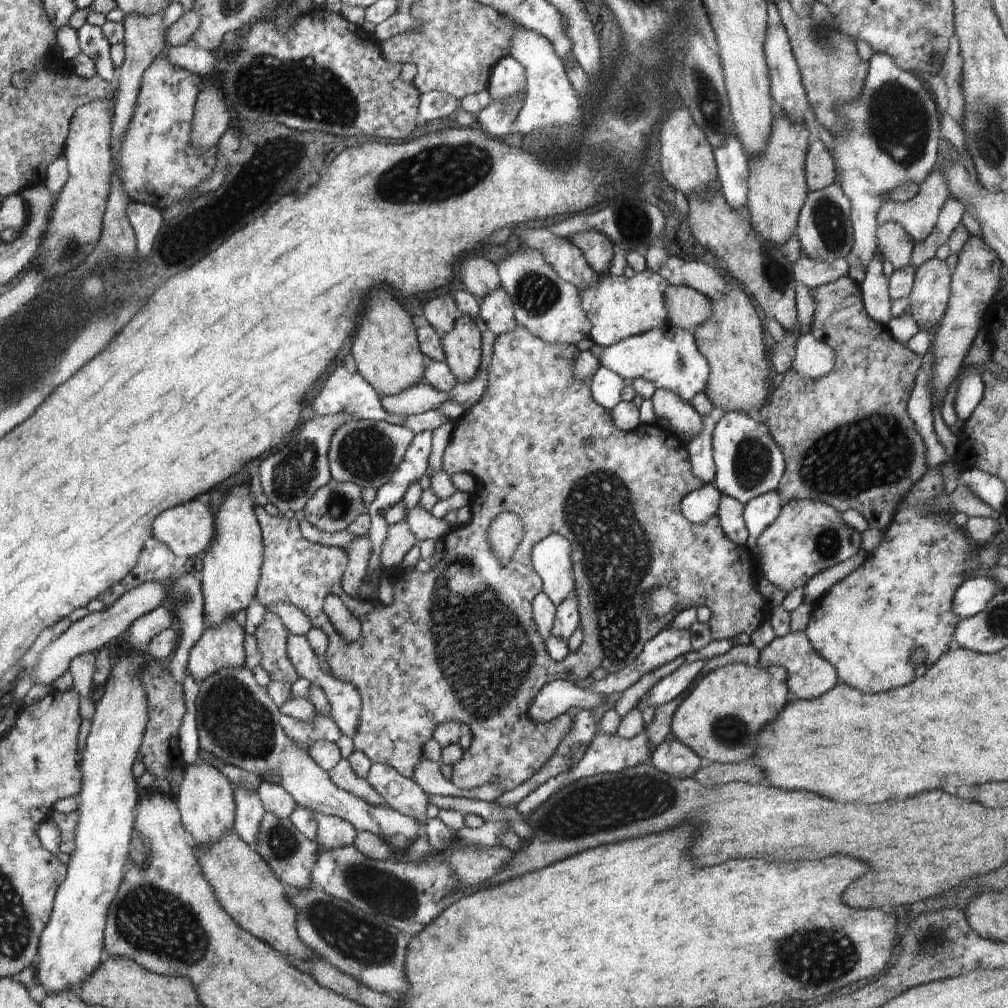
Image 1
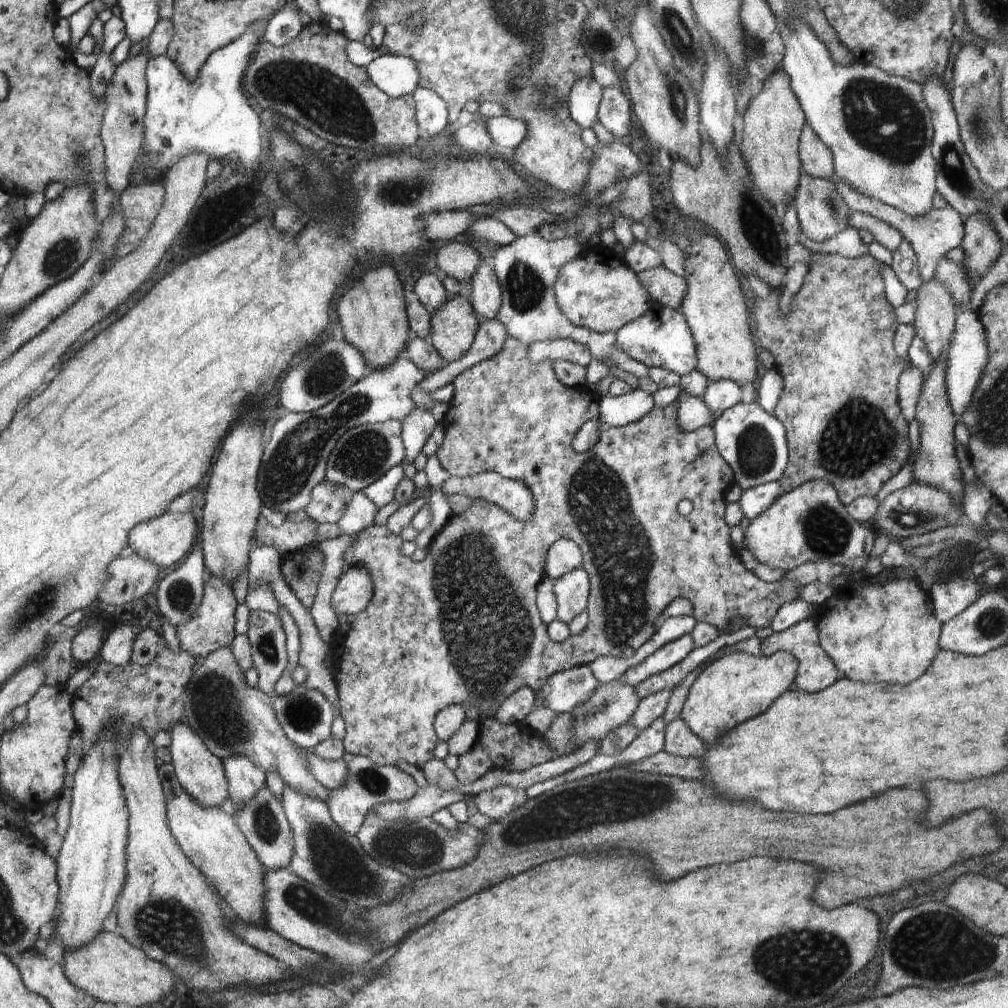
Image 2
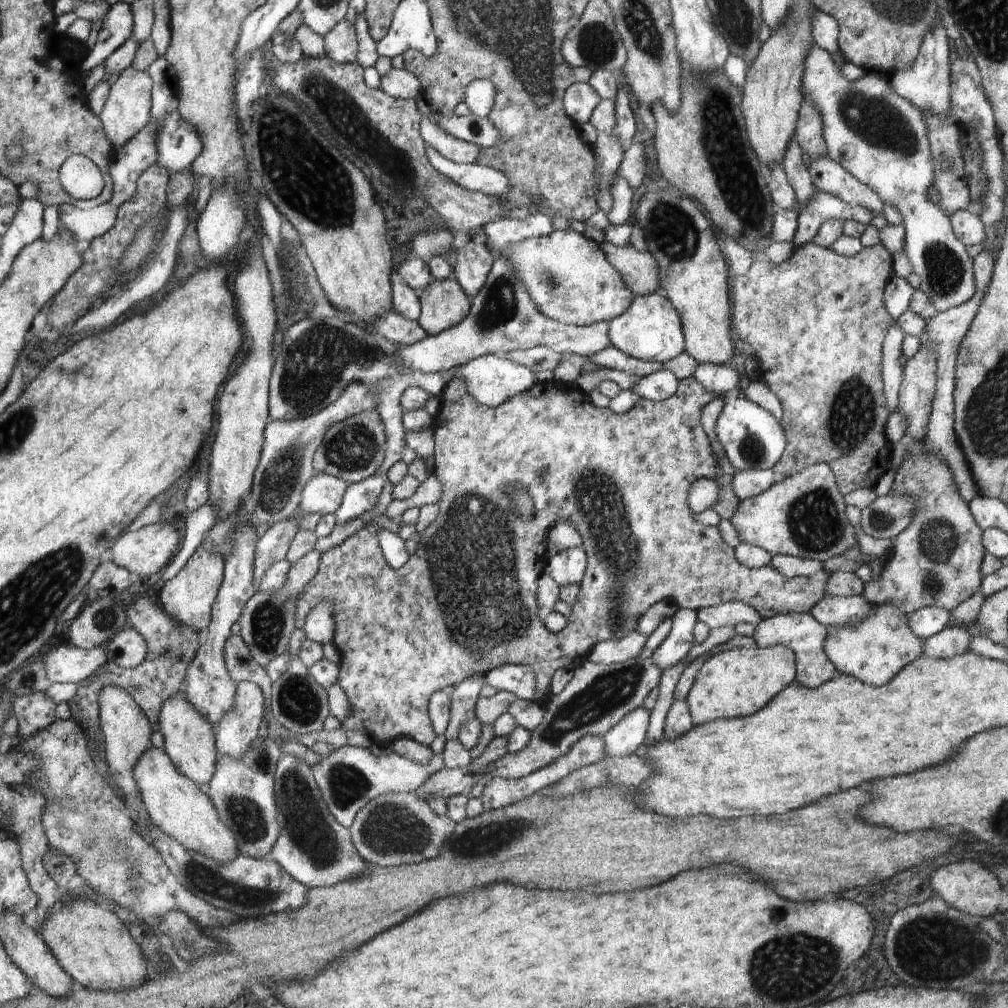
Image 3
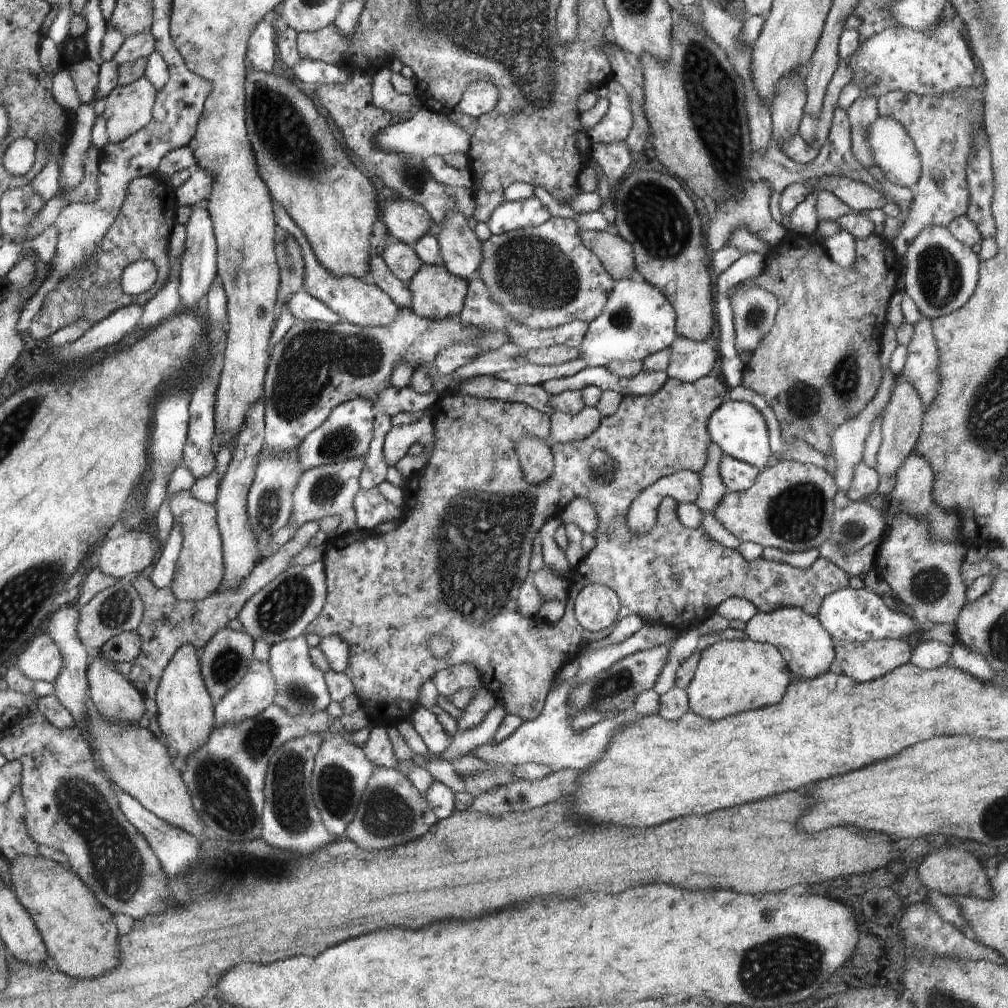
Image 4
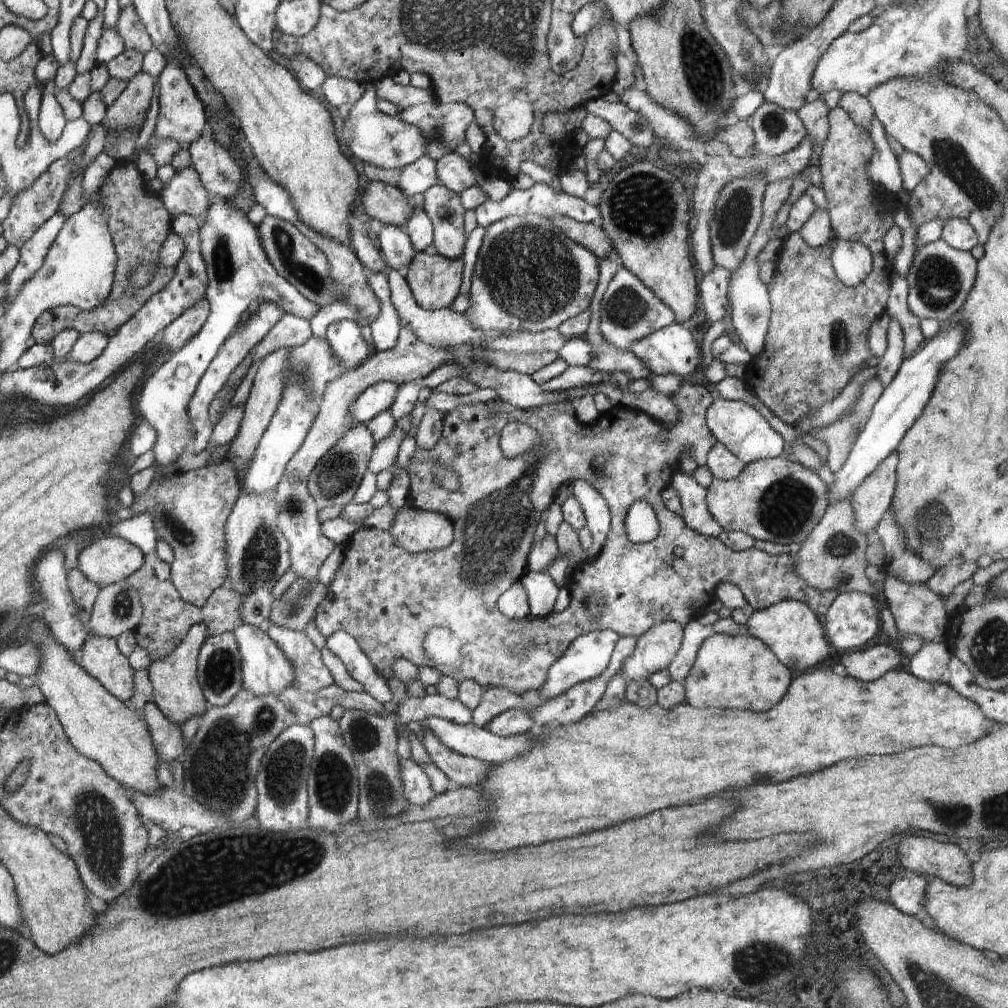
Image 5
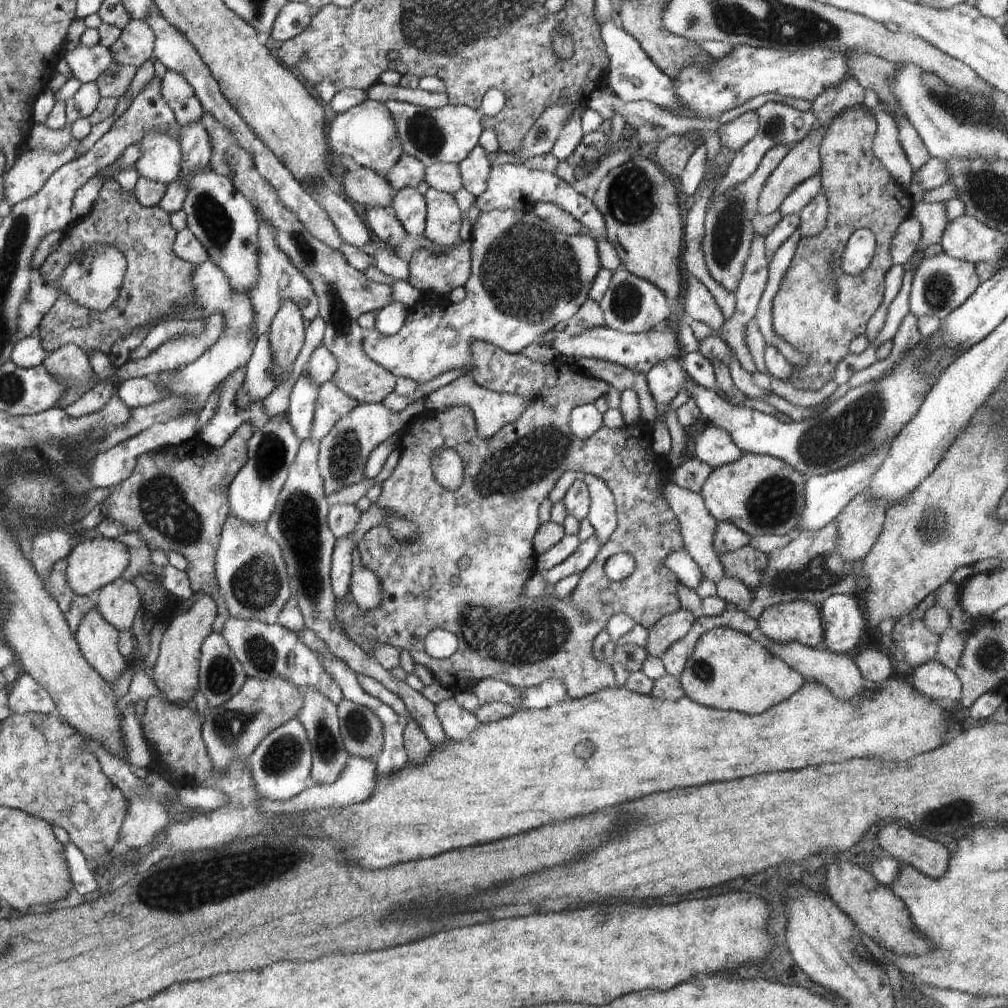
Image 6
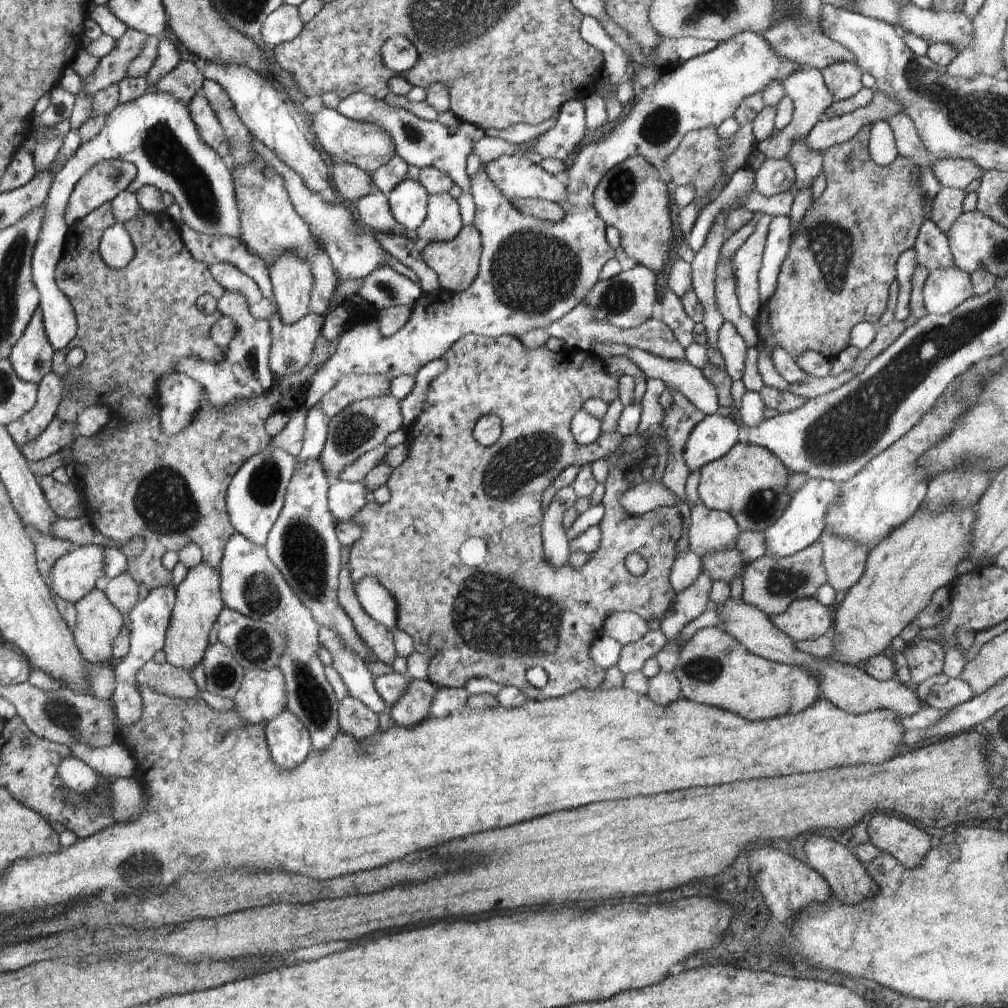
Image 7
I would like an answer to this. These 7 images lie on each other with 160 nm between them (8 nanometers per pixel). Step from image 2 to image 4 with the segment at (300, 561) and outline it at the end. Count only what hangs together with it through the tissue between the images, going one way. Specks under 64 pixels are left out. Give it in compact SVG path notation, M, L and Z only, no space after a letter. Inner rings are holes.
M708 375L691 383L669 377L664 386L656 394L639 397L632 395L623 396L618 405L618 410L610 416L602 416L598 428L590 436L580 441L568 441L567 443L551 446L553 471L550 478L538 486L529 485L524 480L520 462L515 454L515 442L522 439L525 435L533 435L538 439L548 439L553 429L553 417L541 413L524 403L511 403L500 399L478 399L465 395L456 389L446 390L446 392L440 394L430 408L430 416L432 416L433 429L435 430L434 452L429 458L428 464L409 478L408 486L403 490L405 494L404 518L402 518L398 528L389 533L376 534L370 530L358 528L358 530L343 536L332 535L328 537L324 544L325 553L322 560L327 584L326 600L320 614L306 626L305 630L305 634L318 634L320 638L332 635L339 636L349 646L351 653L349 654L349 663L344 673L346 673L346 676L348 676L353 684L354 695L359 698L360 704L362 704L362 708L367 712L372 726L386 727L387 724L398 724L400 720L405 718L409 720L408 716L413 713L415 706L418 704L417 700L420 690L422 690L422 685L427 680L432 681L435 674L441 670L448 667L453 668L452 664L456 664L457 666L462 663L468 663L479 670L485 688L488 688L488 690L495 694L498 704L503 706L508 714L518 715L525 721L535 721L542 714L547 694L551 691L561 668L571 660L578 658L581 653L584 653L591 642L606 639L616 628L618 622L631 614L643 618L645 624L654 622L680 630L682 625L704 620L714 608L727 598L742 597L749 600L762 613L769 613L770 611L784 607L800 607L810 614L810 616L816 617L826 595L849 586L850 577L843 570L840 570L838 565L828 562L826 559L819 558L810 569L805 570L792 567L787 563L766 560L762 557L748 562L738 552L738 549L730 550L722 546L719 542L711 539L704 529L689 529L682 526L677 513L679 504L673 497L666 497L660 501L657 508L655 525L646 534L638 534L628 526L626 520L628 511L631 504L640 496L643 490L652 488L662 478L674 477L680 471L692 471L698 474L704 468L707 461L707 448L711 443L707 422L710 415L719 406L722 406L725 400L728 400L728 394L729 389L724 382L720 381L716 376ZM577 498L590 500L599 521L593 534L596 537L595 547L578 567L570 570L571 585L568 587L569 597L565 602L565 613L556 624L547 623L538 618L522 616L517 611L517 596L519 595L519 588L528 576L530 557L532 556L532 541L548 519L556 517ZM590 585L604 585L611 588L618 595L621 604L617 620L614 621L614 624L601 631L587 631L580 626L575 617L574 602L576 597L584 587ZM442 634L450 636L450 640L452 640L452 650L450 650L450 658L452 660L436 658L436 655L433 655L431 651L430 643L432 637L436 635L442 636Z

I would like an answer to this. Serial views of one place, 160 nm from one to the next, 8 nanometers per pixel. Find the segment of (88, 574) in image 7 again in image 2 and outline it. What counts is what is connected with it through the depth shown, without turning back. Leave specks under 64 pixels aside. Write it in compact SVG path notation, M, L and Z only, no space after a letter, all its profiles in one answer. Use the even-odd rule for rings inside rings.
M167 511L144 524L134 526L134 530L130 530L129 546L136 550L135 553L139 557L145 558L147 561L155 562L165 573L170 570L172 564L178 564L188 552L190 552L197 540L198 527L193 513L168 513Z

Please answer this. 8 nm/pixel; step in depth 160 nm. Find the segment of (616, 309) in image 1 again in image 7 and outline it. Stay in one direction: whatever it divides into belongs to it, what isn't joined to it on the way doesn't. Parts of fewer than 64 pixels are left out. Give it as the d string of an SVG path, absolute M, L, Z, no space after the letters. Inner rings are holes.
M744 31L738 33L735 37L729 38L724 42L719 42L718 46L711 51L706 53L702 53L701 55L692 57L691 59L685 60L684 63L678 65L676 68L669 70L668 72L662 73L661 77L655 82L653 87L649 89L637 90L637 94L634 98L633 107L631 108L631 112L629 116L627 116L626 120L620 122L614 128L608 128L606 130L606 134L603 138L599 140L599 142L592 142L587 146L584 146L582 150L580 150L580 154L576 156L576 160L574 160L574 164L567 168L567 173L569 176L569 184L567 186L567 193L569 194L569 200L566 202L566 212L565 217L562 219L562 222L559 223L551 223L548 221L541 221L540 219L519 213L514 205L500 194L492 181L488 178L488 175L485 171L485 164L483 164L483 168L478 171L471 179L471 194L473 196L473 200L476 206L475 217L473 220L473 225L476 227L476 230L481 234L481 243L482 243L482 252L479 260L479 271L476 275L476 278L472 281L472 284L462 292L459 293L451 293L445 291L444 289L440 289L438 291L432 291L429 293L422 293L421 297L413 304L411 308L410 318L406 324L388 338L383 337L382 333L379 329L378 321L376 318L373 318L373 309L370 308L365 312L365 315L361 315L346 332L344 332L339 338L339 346L336 347L334 354L323 364L323 368L318 370L316 376L314 376L311 385L306 389L306 392L303 394L303 407L308 410L312 408L315 404L319 402L322 398L323 394L329 393L336 385L340 379L343 379L348 375L384 375L392 380L394 377L399 377L400 375L415 375L420 368L422 368L428 361L438 360L443 358L443 354L457 341L460 340L463 336L467 334L474 333L477 335L482 335L488 338L496 338L502 335L512 335L519 339L521 335L526 334L528 331L534 329L547 329L554 321L560 320L567 312L570 312L576 305L579 305L582 302L589 292L594 288L594 285L599 281L599 274L602 270L602 267L612 258L614 257L614 249L606 242L605 230L607 224L598 216L596 209L594 208L593 201L593 192L596 188L596 185L599 183L599 180L616 165L624 162L626 159L635 156L643 156L647 161L653 162L656 160L655 158L660 158L660 160L664 160L666 157L669 157L670 153L673 153L674 150L678 148L682 137L689 133L690 131L696 129L707 129L713 128L716 129L719 124L722 124L726 119L729 119L733 116L736 109L744 102L745 98L749 96L755 95L756 93L762 93L763 90L769 85L771 80L779 80L780 82L784 81L785 78L788 78L792 73L796 71L800 71L806 68L806 66L802 67L787 59L786 57L780 56L778 53L775 53L774 47L770 46L770 43L767 40L762 38L762 35L758 33L753 33L752 31Z

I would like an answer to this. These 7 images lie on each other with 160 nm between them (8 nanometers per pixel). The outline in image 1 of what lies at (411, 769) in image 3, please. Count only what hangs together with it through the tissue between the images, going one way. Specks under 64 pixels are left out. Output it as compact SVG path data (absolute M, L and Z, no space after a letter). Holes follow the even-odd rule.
M372 763L365 779L385 800L386 806L422 824L418 836L425 836L424 824L429 819L426 817L428 795L414 779L406 778L395 768L382 763ZM296 802L296 808L307 810L314 816L317 822L317 844L326 849L337 849L352 845L358 831L348 821L332 816L332 814L322 814L304 804Z

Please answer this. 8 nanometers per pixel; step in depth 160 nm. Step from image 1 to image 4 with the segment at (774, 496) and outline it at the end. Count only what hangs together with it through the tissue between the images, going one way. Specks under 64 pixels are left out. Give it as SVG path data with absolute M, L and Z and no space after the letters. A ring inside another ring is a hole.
M723 454L719 466L719 475L723 486L733 493L742 492L754 486L755 480L761 472L762 470L758 467L732 458L727 454Z

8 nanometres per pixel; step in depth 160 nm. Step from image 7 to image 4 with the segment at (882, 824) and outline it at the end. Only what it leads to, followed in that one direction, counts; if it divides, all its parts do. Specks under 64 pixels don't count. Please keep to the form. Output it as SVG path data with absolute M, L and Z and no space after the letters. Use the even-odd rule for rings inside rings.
M942 848L934 851L931 855L923 858L923 861L918 865L918 874L920 880L932 889L941 892L943 895L949 897L974 897L982 900L990 900L994 896L988 876L984 872L984 868L980 866L980 862L964 852L964 850L954 850L954 848Z

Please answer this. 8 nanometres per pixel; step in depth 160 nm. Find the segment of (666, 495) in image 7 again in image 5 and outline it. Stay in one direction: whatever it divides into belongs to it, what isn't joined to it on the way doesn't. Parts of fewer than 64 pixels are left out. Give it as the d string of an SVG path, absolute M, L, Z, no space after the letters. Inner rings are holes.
M681 473L673 474L671 487L676 490L682 505L684 522L700 534L717 537L723 531L719 522L710 514L707 505L707 490L696 483L693 477Z

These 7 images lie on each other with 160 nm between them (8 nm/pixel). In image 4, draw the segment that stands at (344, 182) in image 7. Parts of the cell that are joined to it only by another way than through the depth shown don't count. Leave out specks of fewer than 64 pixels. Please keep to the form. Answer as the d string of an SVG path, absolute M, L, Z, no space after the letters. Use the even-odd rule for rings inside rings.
M393 196L386 199L386 204L380 202L380 220L395 238L413 247L420 237L423 237L433 220L429 213L419 204Z

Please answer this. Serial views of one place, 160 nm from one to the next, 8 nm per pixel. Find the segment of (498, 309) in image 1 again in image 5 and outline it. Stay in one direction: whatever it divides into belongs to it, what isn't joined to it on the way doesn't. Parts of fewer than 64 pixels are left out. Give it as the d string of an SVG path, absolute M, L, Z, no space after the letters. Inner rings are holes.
M444 185L430 187L424 195L424 210L433 226L433 244L448 260L462 259L467 236L464 212L458 193Z

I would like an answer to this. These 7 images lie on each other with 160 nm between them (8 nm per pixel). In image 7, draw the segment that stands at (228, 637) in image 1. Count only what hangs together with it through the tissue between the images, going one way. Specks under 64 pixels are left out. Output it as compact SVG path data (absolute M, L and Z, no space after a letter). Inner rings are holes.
M111 203L101 204L98 208L96 208L96 210L91 210L86 216L84 216L84 218L82 218L82 220L71 223L72 228L90 228L90 232L74 236L73 239L66 238L61 261L58 262L55 268L54 280L56 286L61 289L62 294L65 294L66 298L71 302L79 328L77 333L74 335L74 338L71 340L70 346L68 346L66 349L55 350L53 352L53 355L51 356L51 368L67 380L67 396L63 399L57 410L57 417L62 419L62 422L73 421L77 417L78 413L81 413L86 407L92 405L106 405L107 409L111 410L112 417L116 417L123 422L122 430L119 430L116 434L104 435L100 430L98 434L100 434L100 438L103 440L100 442L100 444L95 444L94 437L78 437L77 439L74 439L72 458L87 468L85 474L80 477L82 484L79 488L82 496L82 508L85 512L84 516L90 519L90 522L94 525L94 528L99 530L102 534L105 534L107 537L113 538L116 542L118 542L120 547L123 547L126 542L131 541L132 537L143 538L145 546L143 548L142 554L136 558L127 559L127 571L135 578L135 581L138 584L144 584L144 586L146 586L146 590L150 592L151 590L154 590L158 587L168 587L169 584L172 583L173 578L171 571L167 571L161 563L163 554L166 551L178 552L179 550L182 550L182 547L185 547L188 543L196 543L200 547L200 550L203 554L202 562L207 563L210 567L213 567L214 570L218 570L222 558L222 551L224 550L224 545L229 539L229 536L233 535L233 532L235 531L235 528L229 521L229 514L225 503L226 491L229 487L232 477L236 474L236 472L238 472L238 470L240 470L240 467L252 455L264 450L264 447L271 442L271 436L266 432L265 429L265 420L276 411L291 412L292 409L295 409L296 407L299 407L303 404L303 390L306 389L305 384L310 383L312 376L316 374L316 370L318 370L318 368L320 368L320 366L322 366L322 364L324 364L334 354L336 347L339 346L340 337L332 342L328 342L322 336L320 336L316 341L312 360L301 371L288 375L287 377L274 377L274 384L271 386L271 389L267 391L266 394L260 395L255 399L238 399L237 401L230 403L222 409L216 409L213 406L213 403L209 401L207 393L205 392L205 397L200 401L199 410L196 411L196 414L192 417L191 423L187 426L187 428L184 429L182 433L179 433L174 437L168 437L160 426L161 418L159 415L159 405L157 404L156 394L158 380L161 376L176 371L175 364L182 357L194 356L198 357L200 361L219 361L222 359L222 348L217 344L214 344L214 342L211 341L209 335L211 326L218 319L222 319L221 312L216 310L213 313L208 314L198 308L196 300L198 300L198 296L202 296L202 294L211 294L214 296L214 298L219 299L226 291L218 284L218 282L214 280L214 277L210 274L208 265L206 263L194 260L194 258L190 256L190 253L188 250L186 250L184 243L182 240L180 240L180 233L177 229L176 222L170 222L170 220L160 220L158 216L146 211L140 211L135 217L132 217L123 224L124 228L128 231L128 236L130 237L134 247L134 254L130 259L130 262L128 262L128 264L121 269L115 269L111 266L108 266L100 254L99 242L101 241L103 232L114 224L116 224L116 220ZM76 346L84 350L85 358L77 367L71 367L70 365L66 364L66 355L72 348L76 348ZM76 383L80 384L82 388L76 390Z

